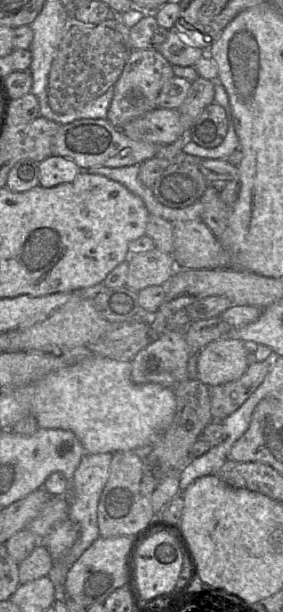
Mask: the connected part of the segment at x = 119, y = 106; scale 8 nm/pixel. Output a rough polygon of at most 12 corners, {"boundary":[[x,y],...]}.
{"boundary":[[134,49],[113,86],[108,121],[121,129],[157,108],[173,65]]}

